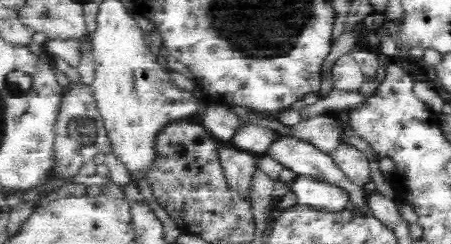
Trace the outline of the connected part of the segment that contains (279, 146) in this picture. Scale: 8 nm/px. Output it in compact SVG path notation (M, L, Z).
M280 136L274 144L270 144L270 148L268 148L266 154L278 160L283 167L289 168L297 175L312 177L320 182L326 182L330 186L341 188L342 192L347 194L349 200L348 205L352 209L366 211L368 192L364 190L364 187L358 186L350 181L348 175L344 174L344 171L334 162L334 159L329 154L318 150L313 144L292 136Z

